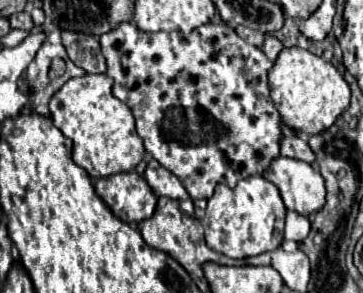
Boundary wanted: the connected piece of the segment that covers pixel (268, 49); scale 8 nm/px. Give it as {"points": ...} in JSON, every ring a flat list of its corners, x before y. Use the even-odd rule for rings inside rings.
{"points":[[267,35,265,37,265,43,263,43,263,53,271,59,271,61,275,61,277,57,279,57,279,53,283,51,283,43,277,39,277,37,273,37,273,35]]}

